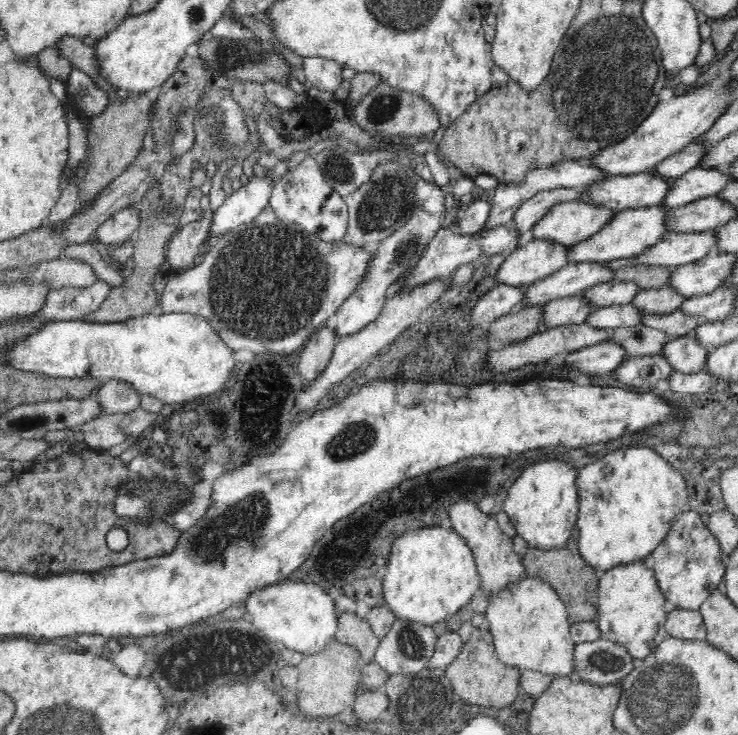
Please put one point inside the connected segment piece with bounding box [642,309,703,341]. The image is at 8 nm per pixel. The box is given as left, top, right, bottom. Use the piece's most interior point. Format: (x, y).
(676, 324)

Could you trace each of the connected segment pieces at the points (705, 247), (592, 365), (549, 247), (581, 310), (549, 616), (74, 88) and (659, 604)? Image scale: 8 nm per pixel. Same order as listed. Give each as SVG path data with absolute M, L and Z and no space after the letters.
M716 229L686 234L670 232L656 246L648 248L638 258L628 258L604 262L608 267L618 270L626 263L648 263L648 265L664 265L678 267L690 264L717 251L720 235Z
M616 341L601 342L592 346L585 346L579 351L568 353L563 366L566 364L576 368L578 372L588 376L604 375L610 371L617 370L620 364L628 359L628 351Z
M535 238L513 250L495 277L514 286L531 285L570 264L571 246Z
M584 295L565 296L546 303L543 328L586 323L588 316L596 310Z
M522 575L506 583L504 590L496 591L483 601L485 610L485 627L493 638L493 645L498 657L508 665L517 666L528 671L542 671L553 676L572 676L574 666L573 648L575 642L569 633L570 621L564 601L548 581L540 575Z
M73 66L67 80L68 101L80 116L91 120L104 112L105 106L110 102L110 94L105 92L80 67Z
M643 560L605 570L597 581L597 595L596 621L600 638L621 644L635 663L652 654L665 638L670 637L666 630L666 599L658 586L653 569L647 568Z

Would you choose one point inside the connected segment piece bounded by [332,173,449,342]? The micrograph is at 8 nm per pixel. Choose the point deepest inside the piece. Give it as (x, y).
(397, 254)

